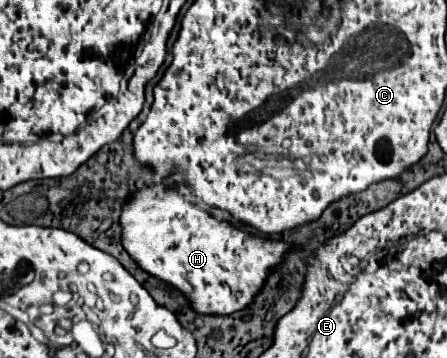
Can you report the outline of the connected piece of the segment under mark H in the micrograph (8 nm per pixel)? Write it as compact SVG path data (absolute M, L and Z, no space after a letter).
M152 183L134 189L120 213L122 247L140 269L180 291L200 315L232 315L248 307L292 243L238 231L194 207L172 187Z

